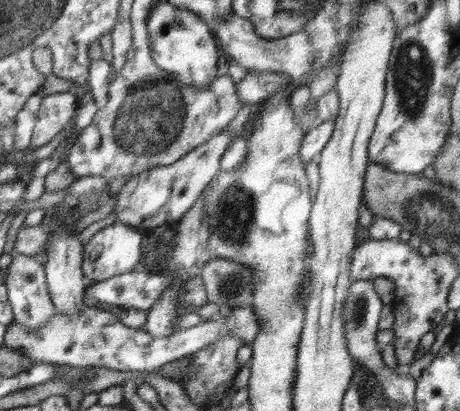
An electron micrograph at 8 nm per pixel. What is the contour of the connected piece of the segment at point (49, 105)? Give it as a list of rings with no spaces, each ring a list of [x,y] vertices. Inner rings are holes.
[[[71,91],[45,96],[37,112],[38,120],[32,131],[31,149],[43,147],[68,127],[76,115],[78,105],[79,94]]]

